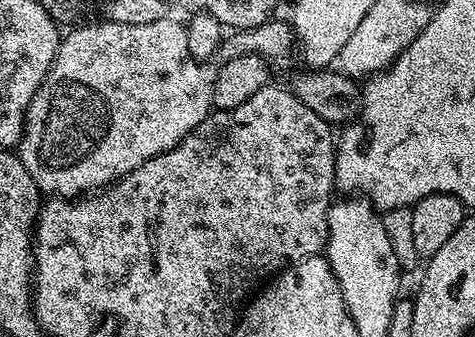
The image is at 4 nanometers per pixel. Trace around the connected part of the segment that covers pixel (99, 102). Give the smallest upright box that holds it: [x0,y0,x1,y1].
[16,16,218,200]

